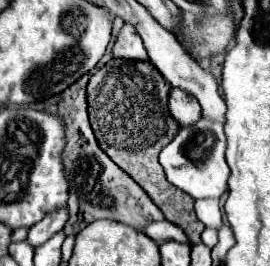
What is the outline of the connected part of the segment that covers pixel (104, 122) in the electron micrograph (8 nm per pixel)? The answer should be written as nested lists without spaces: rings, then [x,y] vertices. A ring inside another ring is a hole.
[[[112,59],[88,81],[90,125],[102,151],[148,193],[168,221],[184,229],[190,245],[198,245],[204,225],[194,213],[194,199],[170,185],[164,177],[162,165],[158,163],[158,153],[164,145],[168,145],[168,141],[172,141],[178,129],[178,123],[166,105],[168,91],[168,81],[164,81],[164,77],[152,69],[152,63]]]

